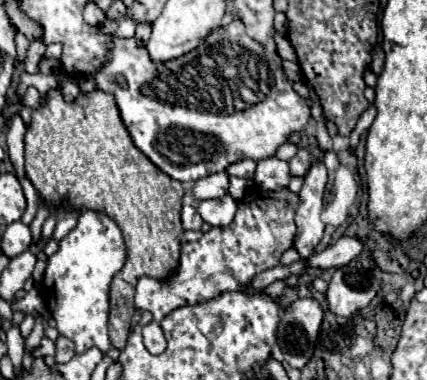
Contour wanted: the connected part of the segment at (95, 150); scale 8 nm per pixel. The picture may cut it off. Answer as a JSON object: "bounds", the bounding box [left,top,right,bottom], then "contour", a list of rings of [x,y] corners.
{"bounds":[20,89,184,349],"contour":[[[58,89],[48,91],[44,97],[46,103],[42,103],[38,109],[22,107],[20,116],[24,123],[30,123],[30,129],[26,131],[24,143],[24,159],[26,159],[26,175],[36,187],[40,201],[62,209],[62,203],[66,201],[68,209],[84,211],[92,209],[96,213],[108,215],[122,231],[124,243],[126,243],[126,263],[124,267],[114,275],[110,288],[110,309],[112,309],[112,331],[110,341],[116,349],[124,349],[126,339],[130,337],[130,319],[134,315],[134,287],[142,275],[154,277],[154,279],[168,279],[176,269],[180,261],[180,239],[182,239],[182,221],[180,221],[180,209],[182,209],[182,197],[184,187],[180,181],[164,175],[144,153],[136,149],[132,143],[122,119],[120,111],[116,107],[116,101],[112,95],[104,95],[104,91],[90,91],[88,95],[80,95],[74,103],[66,103],[62,93]]]}

